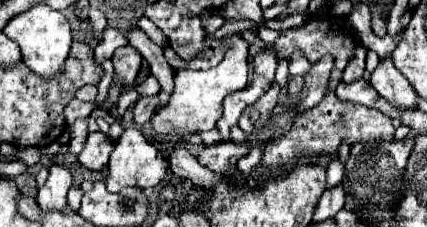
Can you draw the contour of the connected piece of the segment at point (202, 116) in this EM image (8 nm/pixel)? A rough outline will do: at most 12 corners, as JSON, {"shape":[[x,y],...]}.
{"shape":[[249,44],[219,66],[177,70],[175,90],[151,126],[183,140],[213,130],[223,98],[249,82]]}

